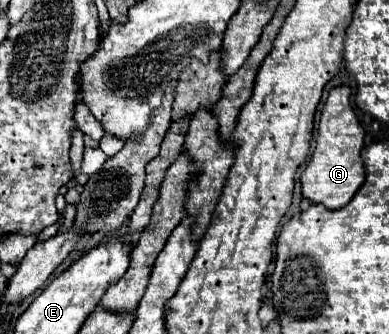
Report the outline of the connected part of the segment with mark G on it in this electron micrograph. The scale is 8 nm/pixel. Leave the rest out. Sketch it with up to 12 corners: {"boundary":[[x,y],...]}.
{"boundary":[[349,87],[321,109],[303,197],[345,207],[365,181]]}

